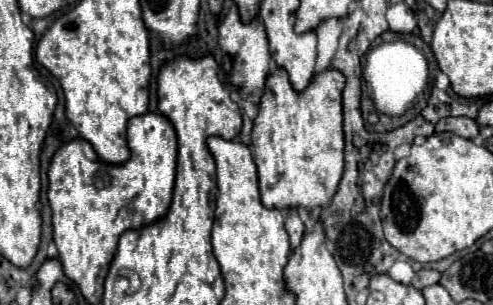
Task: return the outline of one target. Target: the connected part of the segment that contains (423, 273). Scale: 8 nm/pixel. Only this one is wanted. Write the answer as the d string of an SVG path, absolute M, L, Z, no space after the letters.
M419 270L417 278L421 282L421 288L425 288L425 286L431 286L431 284L437 284L439 278L441 278L441 274L435 272L435 270Z

